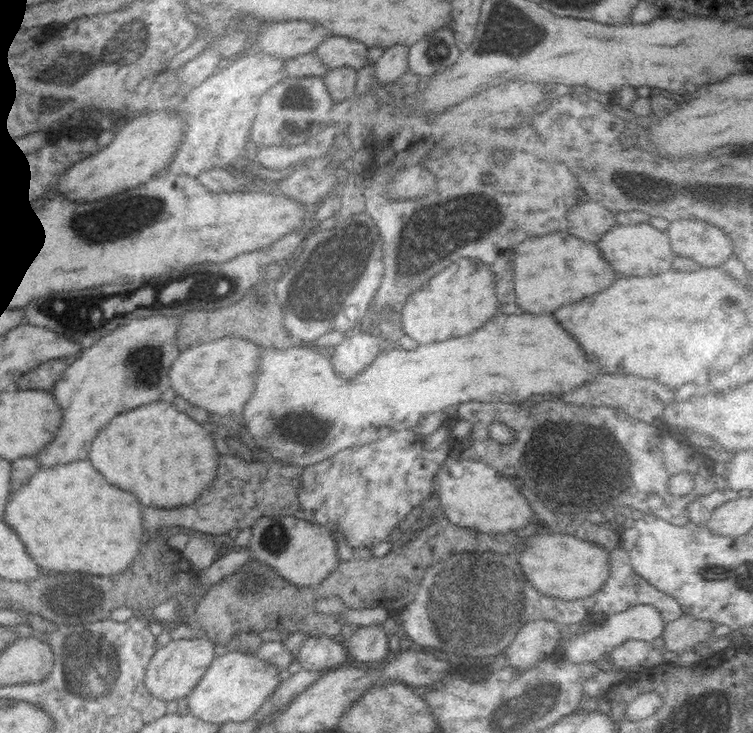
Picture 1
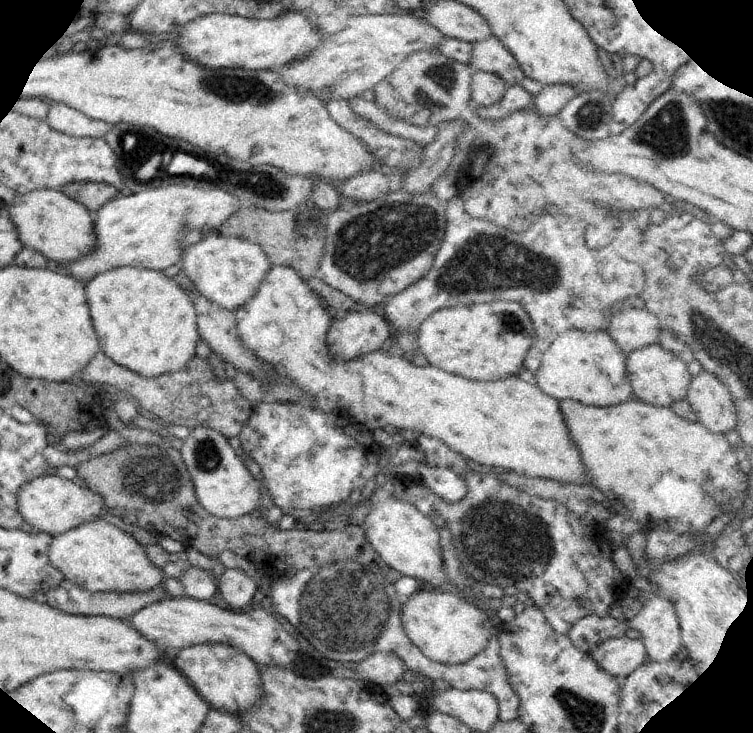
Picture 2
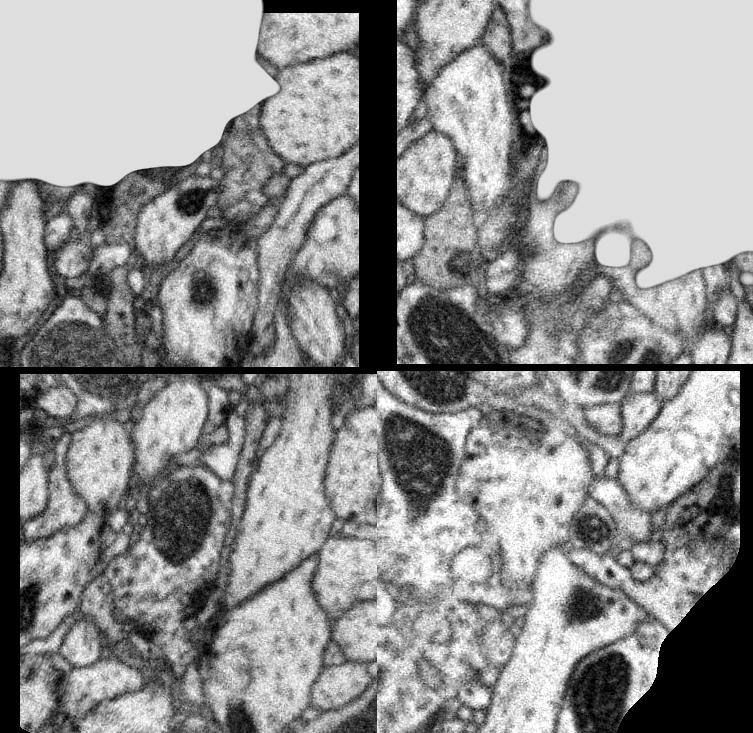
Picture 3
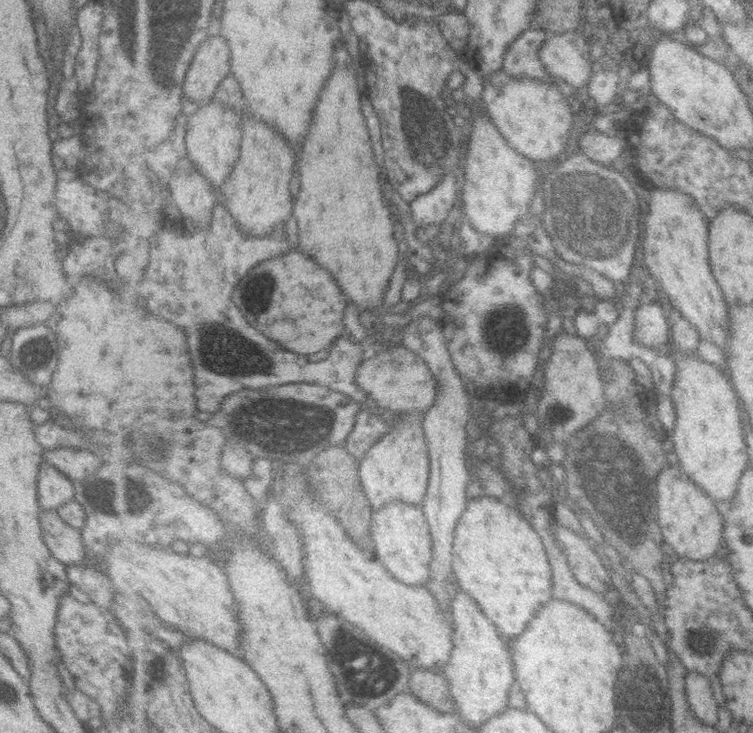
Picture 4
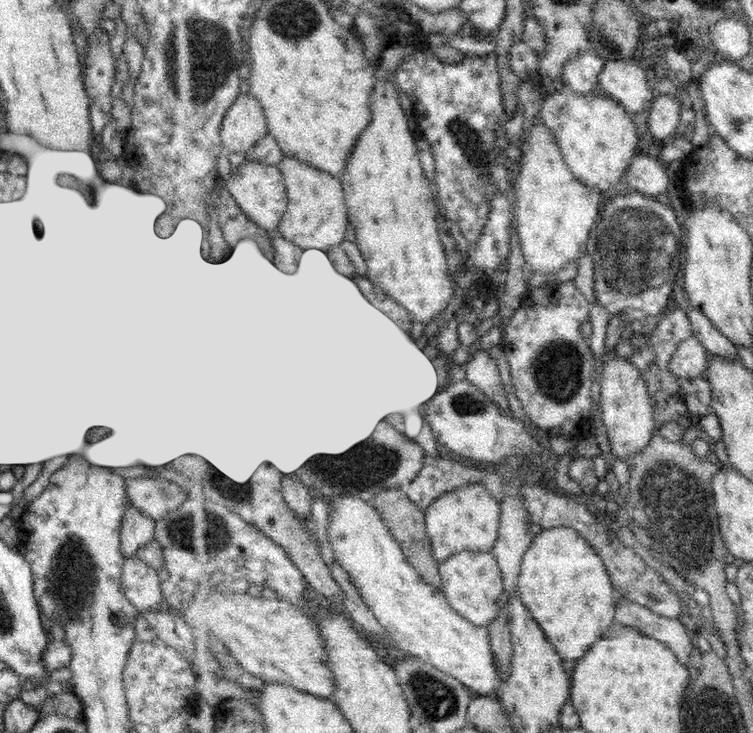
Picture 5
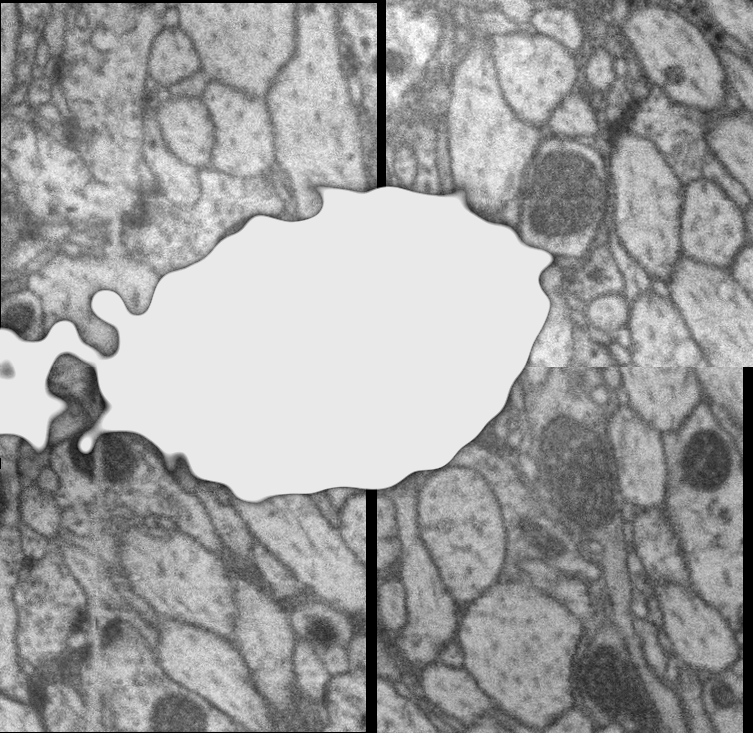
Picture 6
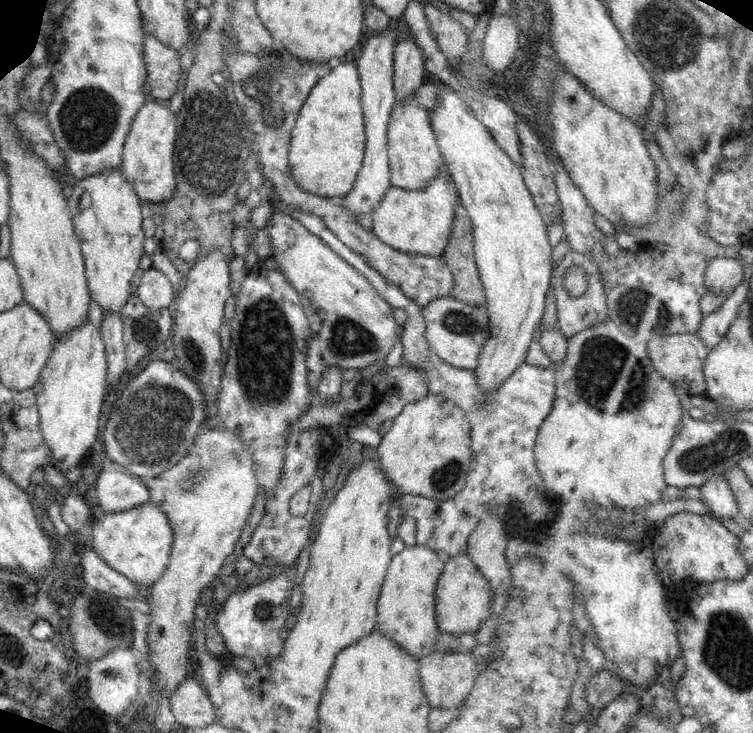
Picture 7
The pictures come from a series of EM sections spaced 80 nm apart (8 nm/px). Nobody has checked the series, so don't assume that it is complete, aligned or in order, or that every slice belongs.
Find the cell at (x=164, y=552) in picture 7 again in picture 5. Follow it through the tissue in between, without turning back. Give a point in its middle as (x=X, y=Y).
(x=598, y=135)

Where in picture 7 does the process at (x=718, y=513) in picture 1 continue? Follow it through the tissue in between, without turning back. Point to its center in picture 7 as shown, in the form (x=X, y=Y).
(x=189, y=705)

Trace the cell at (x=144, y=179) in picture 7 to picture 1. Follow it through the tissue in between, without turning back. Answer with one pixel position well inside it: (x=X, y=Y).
(x=173, y=673)

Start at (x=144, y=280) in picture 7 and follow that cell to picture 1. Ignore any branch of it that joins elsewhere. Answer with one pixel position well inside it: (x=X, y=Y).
(x=368, y=645)

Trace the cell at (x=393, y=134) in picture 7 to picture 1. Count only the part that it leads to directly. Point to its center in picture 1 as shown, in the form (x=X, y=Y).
(x=217, y=377)

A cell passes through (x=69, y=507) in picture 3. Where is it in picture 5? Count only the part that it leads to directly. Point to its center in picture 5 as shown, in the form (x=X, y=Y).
(x=582, y=74)

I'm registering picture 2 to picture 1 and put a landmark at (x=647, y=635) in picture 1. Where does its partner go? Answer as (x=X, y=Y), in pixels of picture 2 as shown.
(x=470, y=725)

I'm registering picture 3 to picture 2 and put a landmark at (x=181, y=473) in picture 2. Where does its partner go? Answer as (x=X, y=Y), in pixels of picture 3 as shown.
(x=172, y=175)

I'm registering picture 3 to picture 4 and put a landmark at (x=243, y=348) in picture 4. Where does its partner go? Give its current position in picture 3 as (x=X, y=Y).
(x=406, y=455)

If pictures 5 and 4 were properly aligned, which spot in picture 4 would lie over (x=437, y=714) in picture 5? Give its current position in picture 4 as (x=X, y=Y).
(x=368, y=687)

